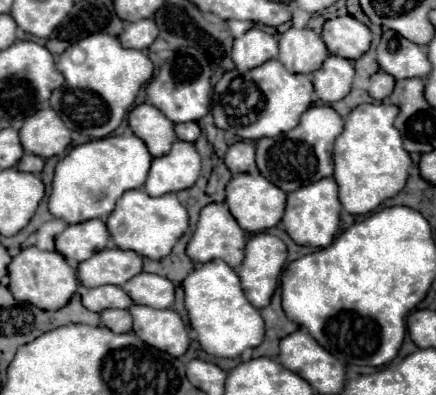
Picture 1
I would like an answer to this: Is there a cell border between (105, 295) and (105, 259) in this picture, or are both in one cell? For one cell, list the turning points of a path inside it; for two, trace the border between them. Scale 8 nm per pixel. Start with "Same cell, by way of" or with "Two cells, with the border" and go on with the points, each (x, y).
Two cells, with the border (84, 290), (97, 288), (98, 286), (105, 285), (114, 285), (122, 287)

